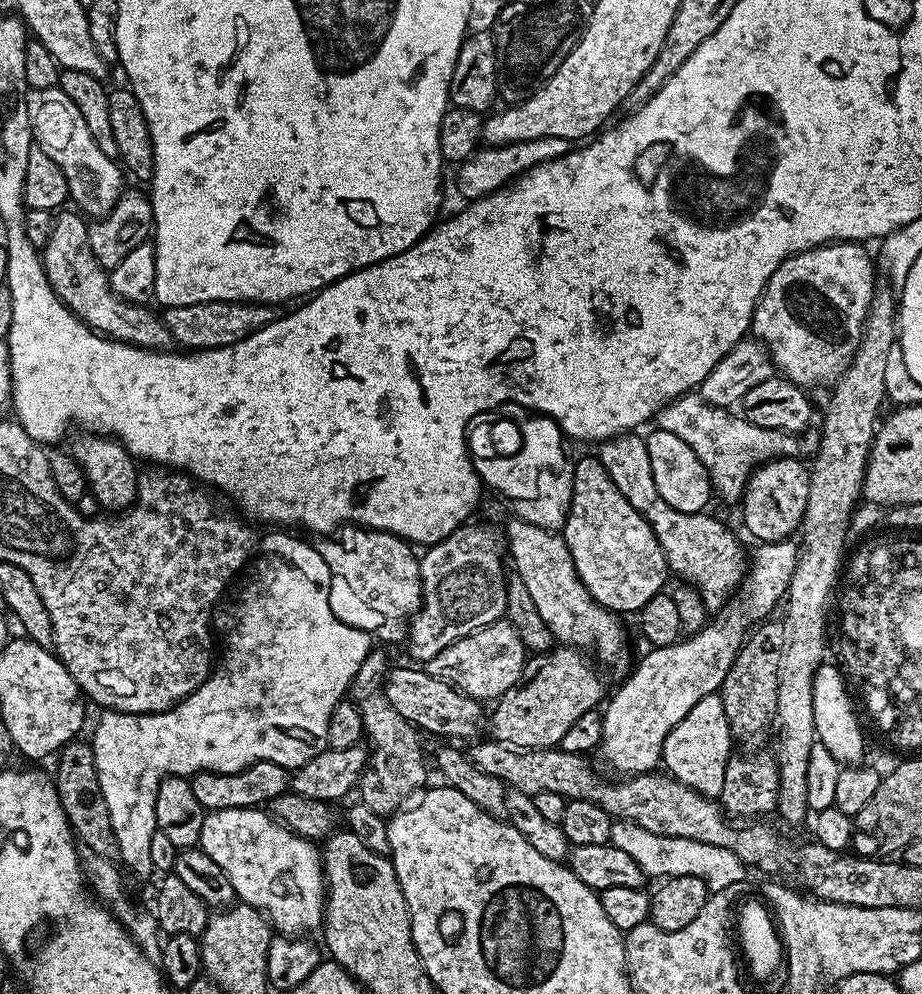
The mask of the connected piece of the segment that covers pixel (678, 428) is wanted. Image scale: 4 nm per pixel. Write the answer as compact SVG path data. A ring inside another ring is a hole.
M698 394L679 396L671 404L661 408L658 427L670 430L670 434L678 434L678 438L682 438L682 442L686 442L686 446L690 446L690 450L698 454L712 480L715 495L724 500L739 501L748 488L753 472L760 465L767 464L770 460L795 457L801 440L796 434L754 426L743 415L733 414L729 409L712 408Z

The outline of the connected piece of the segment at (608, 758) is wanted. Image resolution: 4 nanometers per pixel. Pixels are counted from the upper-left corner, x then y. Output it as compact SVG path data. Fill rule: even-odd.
M791 539L778 540L775 542L764 542L759 545L756 557L751 557L750 567L744 577L742 587L737 595L733 596L723 608L719 609L706 623L700 632L693 636L681 639L670 646L661 648L653 647L640 660L640 665L633 667L623 677L620 689L611 696L603 705L602 715L602 738L598 749L598 756L601 756L610 767L613 773L621 777L640 776L643 772L653 771L661 763L664 755L664 743L674 726L698 706L698 702L707 696L714 696L720 692L723 683L726 681L726 674L729 674L731 666L734 665L735 656L745 644L750 633L761 622L767 621L776 603L783 601L788 595L790 580L796 569L796 558L798 555L797 545Z

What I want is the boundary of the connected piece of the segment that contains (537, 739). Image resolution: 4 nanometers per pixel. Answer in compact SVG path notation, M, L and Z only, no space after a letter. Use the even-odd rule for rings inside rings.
M567 646L533 655L525 663L524 681L495 701L493 708L496 709L490 712L491 735L513 748L557 747L560 740L566 738L566 730L605 699L604 684L587 659L581 649Z

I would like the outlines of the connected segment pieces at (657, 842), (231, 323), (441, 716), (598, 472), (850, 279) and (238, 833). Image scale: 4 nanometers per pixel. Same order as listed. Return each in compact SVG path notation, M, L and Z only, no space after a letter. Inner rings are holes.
M632 820L613 821L610 842L629 854L630 858L634 858L642 866L647 877L698 877L702 878L711 893L721 892L728 885L745 881L743 879L748 872L747 865L744 865L733 851L726 850L725 847L712 846L710 843L698 842L696 839L654 834L653 831L646 830Z
M215 300L194 306L164 308L162 319L166 330L170 330L173 341L181 349L199 350L242 342L242 338L246 338L251 332L262 330L271 323L274 319L272 312L273 309L266 304L245 304L242 300Z
M391 667L385 676L384 694L394 710L421 731L426 730L440 736L470 738L469 740L479 739L487 731L488 716L486 710L483 710L485 707L452 684L430 675L425 669Z
M595 455L584 456L580 461L575 461L572 469L570 514L564 523L562 535L580 581L603 608L609 608L617 614L639 613L646 602L650 602L650 598L657 596L665 587L664 576L669 575L668 563L654 530L646 522L646 518L638 514L638 510L634 510L634 506L630 506L626 498L622 498L622 490L614 486L610 474L606 474L602 462Z
M837 242L834 244L823 244L821 248L811 248L805 252L798 252L795 256L787 256L780 264L778 270L774 270L774 274L768 279L768 284L764 288L764 292L760 296L760 301L756 304L756 309L752 315L751 335L759 340L768 353L772 355L772 362L775 371L779 373L783 379L790 380L794 384L799 384L801 388L811 389L811 384L828 384L840 379L840 375L850 366L850 362L854 358L854 354L860 345L860 339L864 333L864 320L868 317L870 310L870 302L872 296L878 291L876 284L876 268L874 256L867 252L865 245L860 242Z
M263 807L231 808L207 813L202 822L202 838L198 846L214 858L222 870L226 870L226 878L230 878L230 886L234 886L237 897L264 913L277 933L300 938L308 934L311 928L321 927L326 899L321 849L313 841L291 832Z

